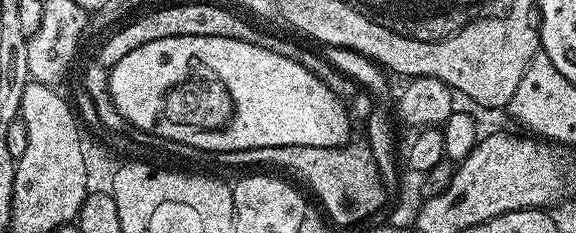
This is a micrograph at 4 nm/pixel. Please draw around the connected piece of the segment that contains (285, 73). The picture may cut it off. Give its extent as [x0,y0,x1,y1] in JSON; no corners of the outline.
[108,36,352,156]

